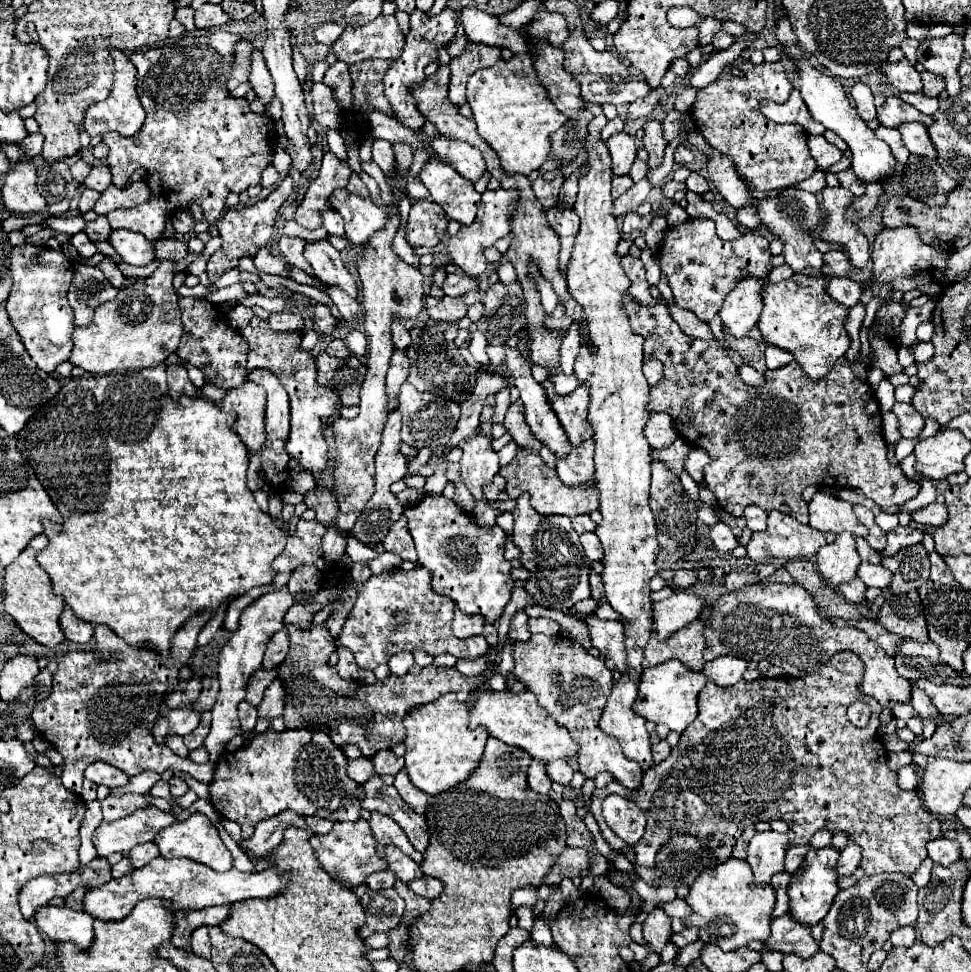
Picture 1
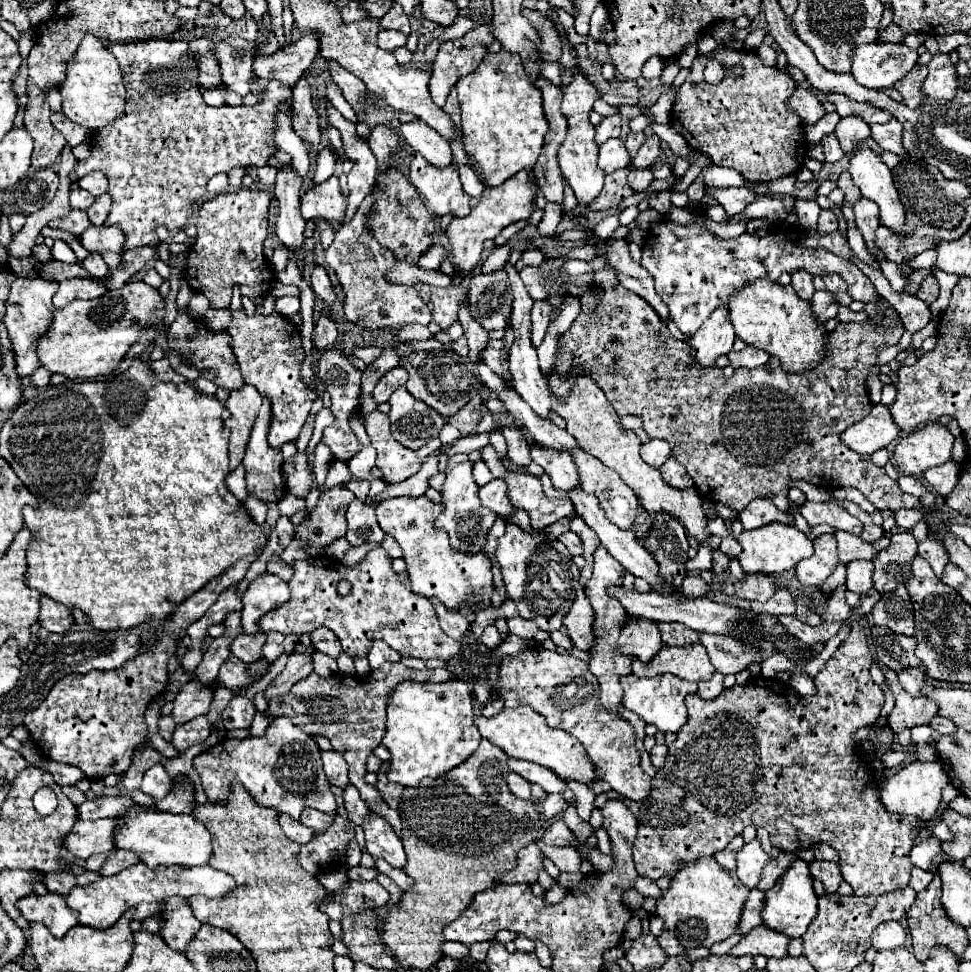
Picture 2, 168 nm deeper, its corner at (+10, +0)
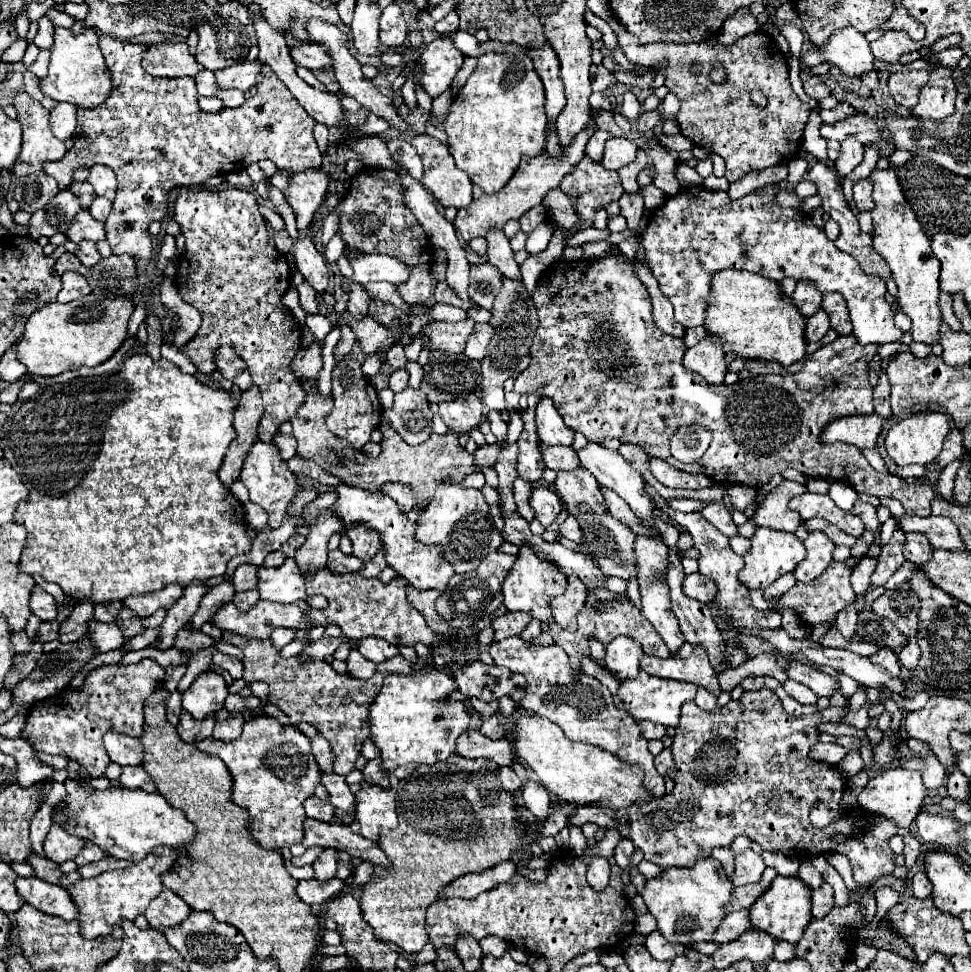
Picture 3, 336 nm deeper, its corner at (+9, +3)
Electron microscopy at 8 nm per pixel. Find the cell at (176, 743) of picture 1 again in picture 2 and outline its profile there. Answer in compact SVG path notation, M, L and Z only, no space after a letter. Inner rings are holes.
M160 717L160 721L158 721L158 729L160 729L160 735L162 735L166 741L172 741L174 727L176 727L176 723L174 723L172 719L168 719L168 717Z

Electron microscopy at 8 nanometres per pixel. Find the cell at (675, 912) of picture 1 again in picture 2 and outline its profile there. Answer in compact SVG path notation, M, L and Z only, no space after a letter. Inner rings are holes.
M638 877L638 879L634 881L634 887L636 887L636 891L638 891L642 897L650 897L650 899L656 899L656 901L662 897L662 891L658 889L658 885L656 885L654 881L648 881L648 879Z

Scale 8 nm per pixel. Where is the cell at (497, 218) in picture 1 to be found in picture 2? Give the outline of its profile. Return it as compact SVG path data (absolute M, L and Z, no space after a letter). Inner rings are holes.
M530 169L520 171L518 175L506 179L500 187L486 187L484 193L472 201L472 211L468 217L454 217L452 223L446 229L446 235L450 239L450 257L454 267L460 273L474 273L474 269L480 265L482 259L482 243L486 239L496 239L496 235L510 223L516 223L520 219L528 219L534 211L534 191L530 185Z

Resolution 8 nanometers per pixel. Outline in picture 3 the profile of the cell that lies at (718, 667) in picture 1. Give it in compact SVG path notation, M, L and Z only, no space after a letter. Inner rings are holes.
M699 688L697 690L697 696L695 696L695 704L701 708L701 710L713 710L717 706L717 698L711 696L705 688Z

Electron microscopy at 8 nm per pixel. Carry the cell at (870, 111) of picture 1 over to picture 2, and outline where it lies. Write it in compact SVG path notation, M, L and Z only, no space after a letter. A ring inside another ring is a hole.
M848 115L840 119L834 135L838 137L842 151L850 153L854 149L854 143L870 137L870 125L860 115Z

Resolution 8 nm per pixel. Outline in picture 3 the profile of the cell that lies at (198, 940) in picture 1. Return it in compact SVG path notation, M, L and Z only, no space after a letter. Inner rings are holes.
M163 888L159 898L155 898L147 906L145 918L147 918L151 928L159 930L159 928L165 928L165 926L181 924L189 916L189 912L191 912L191 908L187 906L187 902L183 898L179 898L173 890Z

